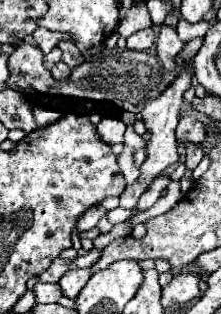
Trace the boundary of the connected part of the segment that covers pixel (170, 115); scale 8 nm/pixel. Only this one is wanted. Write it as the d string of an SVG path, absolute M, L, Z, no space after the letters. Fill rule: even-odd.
M193 39L185 45L185 49L181 51L183 59L185 59L185 71L179 73L179 79L177 83L173 83L173 87L169 87L169 91L165 91L165 95L161 95L159 99L153 99L149 103L145 103L143 111L141 111L141 117L143 117L143 123L147 127L147 131L151 133L151 139L147 141L147 159L145 163L141 165L141 177L137 179L137 183L133 185L127 185L123 195L121 195L121 207L125 209L133 209L141 197L141 193L147 189L147 185L161 173L165 171L169 165L173 165L179 155L177 155L177 139L175 139L175 127L177 127L177 121L179 121L179 109L181 109L181 103L183 103L183 93L191 87L191 75L193 71L189 69L189 59L193 59L193 55L197 53L197 49L201 47L201 39Z

